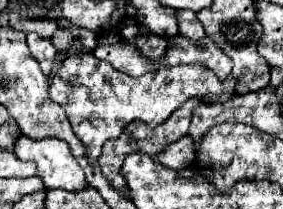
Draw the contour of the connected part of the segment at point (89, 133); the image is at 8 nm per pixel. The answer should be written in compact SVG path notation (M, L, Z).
M70 49L52 79L52 99L66 107L68 121L72 123L74 135L88 149L88 161L98 161L102 153L102 145L110 139L116 139L128 123L140 119L150 127L162 123L182 107L190 97L202 97L210 101L226 101L234 95L234 79L228 77L220 81L210 69L202 65L180 65L180 67L164 67L154 73L146 73L142 77L130 77L112 69L106 61L98 61L92 51L86 49Z

